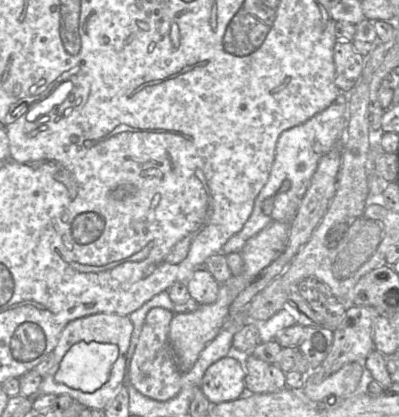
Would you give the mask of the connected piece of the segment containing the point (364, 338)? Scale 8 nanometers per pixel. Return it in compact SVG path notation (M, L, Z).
M347 305L344 317L334 329L334 339L321 367L331 375L351 362L363 363L375 349L373 324L379 312L372 306Z

